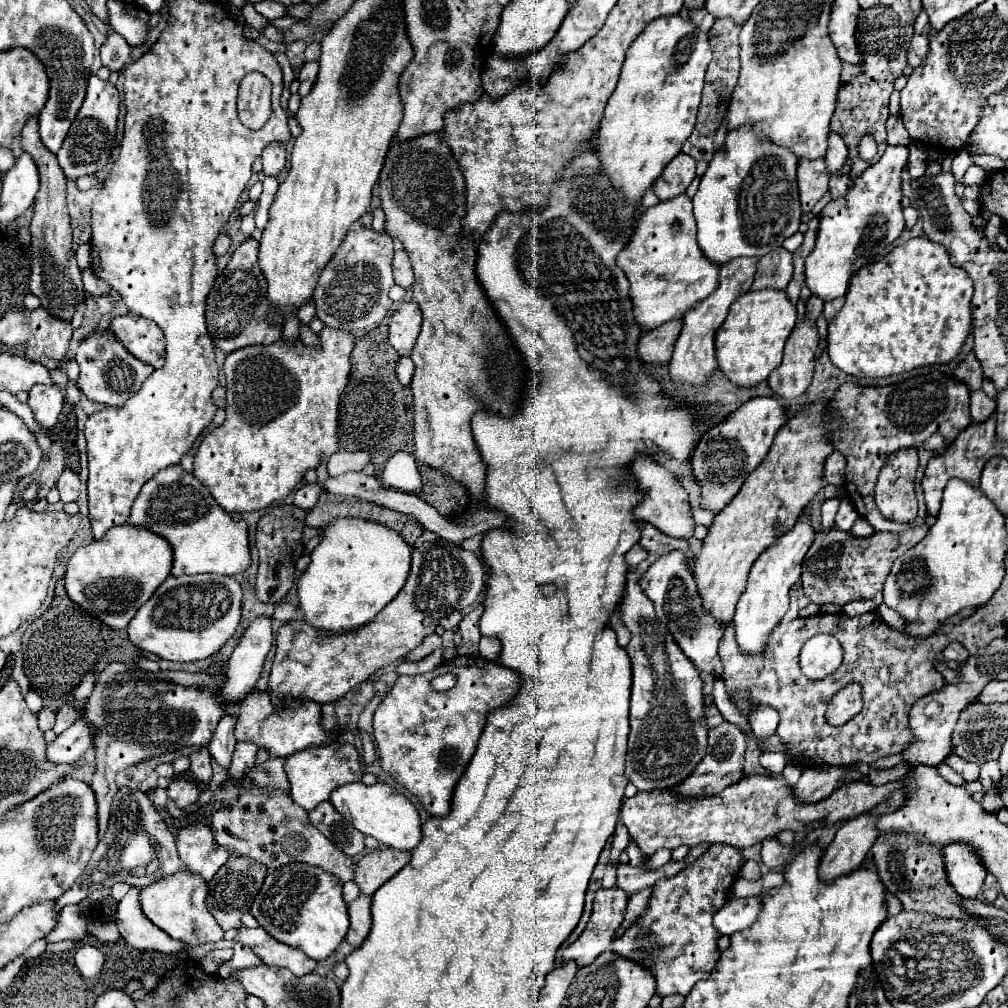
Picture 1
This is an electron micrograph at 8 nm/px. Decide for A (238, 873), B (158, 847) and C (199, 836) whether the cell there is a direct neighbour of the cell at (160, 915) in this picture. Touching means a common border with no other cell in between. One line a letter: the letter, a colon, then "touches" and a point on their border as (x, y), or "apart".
A: touches (210, 912)
B: touches (162, 878)
C: touches (198, 873)

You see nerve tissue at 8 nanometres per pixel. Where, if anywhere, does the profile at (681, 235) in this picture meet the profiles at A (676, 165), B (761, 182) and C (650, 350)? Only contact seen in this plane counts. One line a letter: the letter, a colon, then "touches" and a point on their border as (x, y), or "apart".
A: touches (673, 197)
B: touches (697, 239)
C: touches (662, 324)

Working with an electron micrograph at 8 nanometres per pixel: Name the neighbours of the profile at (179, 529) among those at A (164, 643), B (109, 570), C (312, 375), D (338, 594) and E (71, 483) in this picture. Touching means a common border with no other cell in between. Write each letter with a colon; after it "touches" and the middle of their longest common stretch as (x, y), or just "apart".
A: touches (201, 573)
B: touches (161, 536)
C: touches (213, 496)
D: apart
E: apart

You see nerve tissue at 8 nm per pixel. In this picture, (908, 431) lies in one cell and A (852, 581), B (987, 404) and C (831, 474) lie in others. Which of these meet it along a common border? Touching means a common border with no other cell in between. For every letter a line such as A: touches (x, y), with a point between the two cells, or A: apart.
A: touches (900, 531)
B: touches (969, 407)
C: touches (845, 465)

